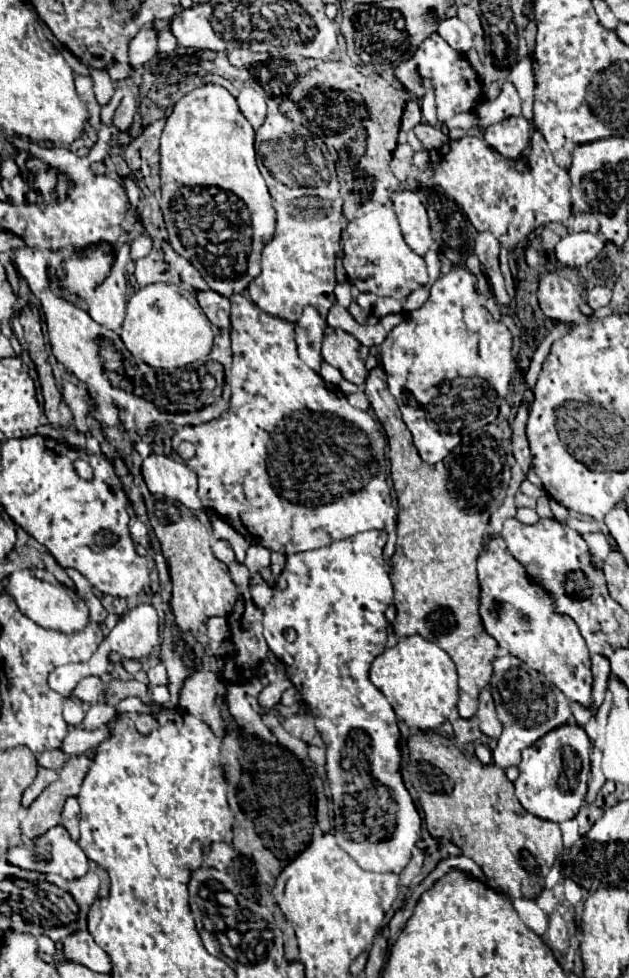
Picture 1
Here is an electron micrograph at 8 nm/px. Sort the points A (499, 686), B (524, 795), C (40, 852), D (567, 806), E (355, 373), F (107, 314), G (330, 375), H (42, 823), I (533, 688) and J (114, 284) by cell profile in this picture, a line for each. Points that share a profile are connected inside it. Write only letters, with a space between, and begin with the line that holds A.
A I
B D
C
E
F J
G
H

